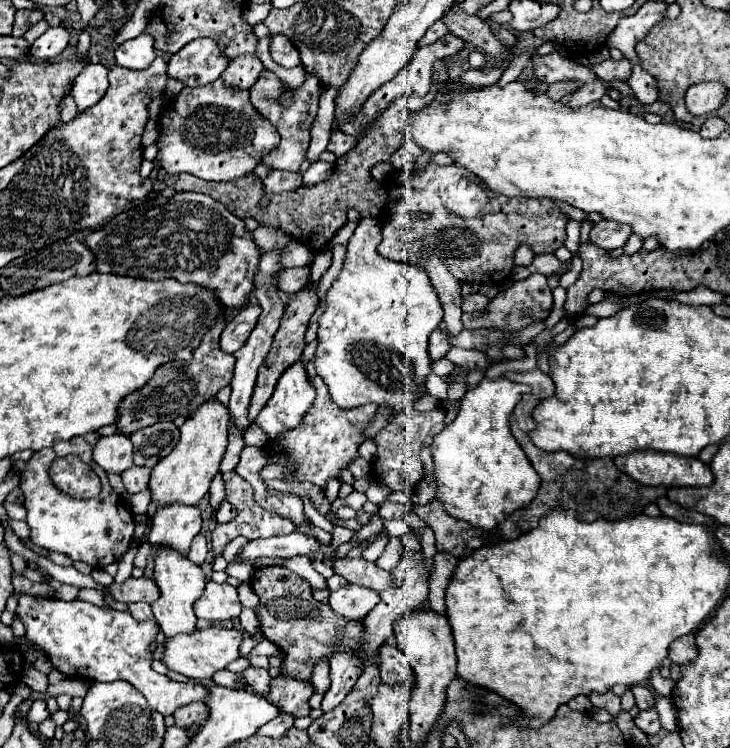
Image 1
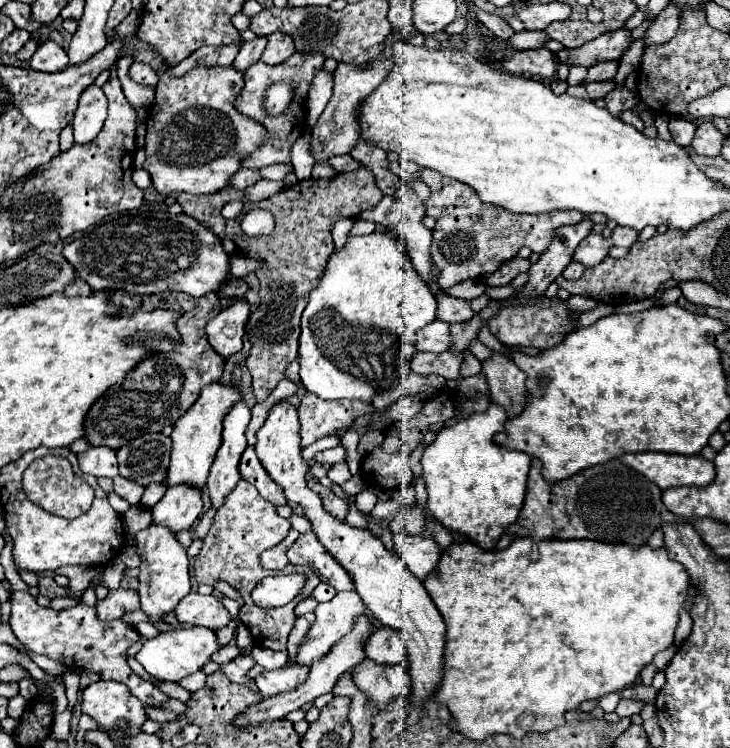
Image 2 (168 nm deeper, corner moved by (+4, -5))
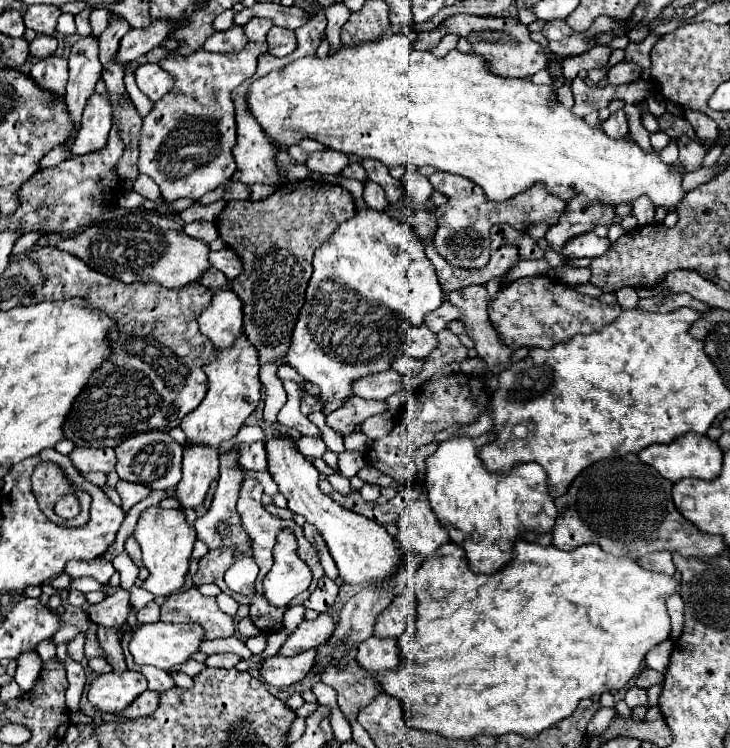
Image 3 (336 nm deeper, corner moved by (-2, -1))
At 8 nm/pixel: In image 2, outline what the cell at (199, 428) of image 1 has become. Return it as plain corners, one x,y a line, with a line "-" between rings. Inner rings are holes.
220,383
206,385
198,397
198,401
174,423
172,431
172,455
170,455
170,467
168,467
168,479
162,483
166,487
174,485
190,485
196,489
202,489
208,479
208,469
214,461
214,455
222,441
222,419
232,407
234,399
240,399
240,393
236,387
224,387

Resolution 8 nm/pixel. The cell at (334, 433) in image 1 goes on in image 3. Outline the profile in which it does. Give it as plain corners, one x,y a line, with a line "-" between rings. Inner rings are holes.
350,397
340,409
326,415
326,423
336,433
346,437
352,431
356,431
356,427
364,419
368,419
368,417
372,417
376,413
384,413
384,411
388,411
386,401
370,401
370,399
362,399
362,397

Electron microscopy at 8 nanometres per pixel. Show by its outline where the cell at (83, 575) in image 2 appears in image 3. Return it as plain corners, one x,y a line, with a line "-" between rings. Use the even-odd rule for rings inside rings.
92,559
92,561
68,561
64,573
72,579
78,577
94,577
98,583
106,585
108,579
114,575
114,567
106,559

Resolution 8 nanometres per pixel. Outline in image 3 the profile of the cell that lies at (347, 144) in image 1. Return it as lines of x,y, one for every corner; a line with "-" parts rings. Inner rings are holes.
352,161
350,165
346,165
346,169
342,171
342,175
348,177
348,179
358,179
362,183
366,181
366,171
362,169
362,165
358,161

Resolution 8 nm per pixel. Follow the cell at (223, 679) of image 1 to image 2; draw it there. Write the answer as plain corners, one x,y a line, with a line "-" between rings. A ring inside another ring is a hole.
198,671
179,681
180,685
186,690
194,693
205,686
207,675
202,671

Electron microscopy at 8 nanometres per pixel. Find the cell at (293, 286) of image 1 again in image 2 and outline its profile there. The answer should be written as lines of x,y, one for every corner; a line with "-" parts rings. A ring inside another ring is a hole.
230,277
226,281
226,285
220,289
220,297
236,297
236,299
244,299
248,293
248,285
242,279
234,279

